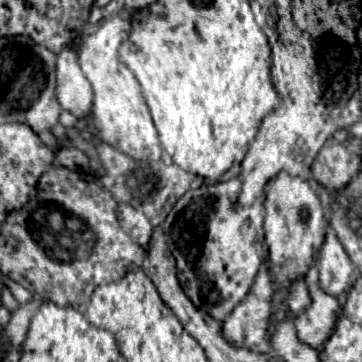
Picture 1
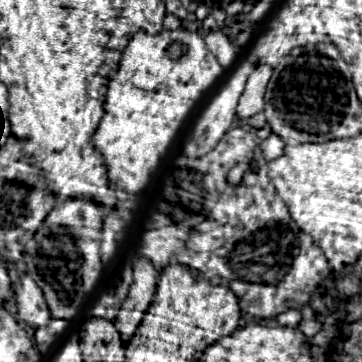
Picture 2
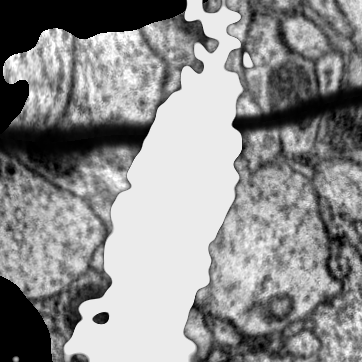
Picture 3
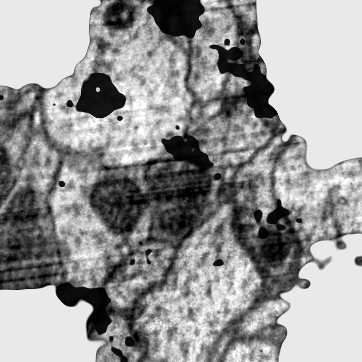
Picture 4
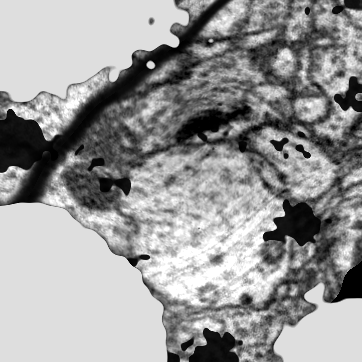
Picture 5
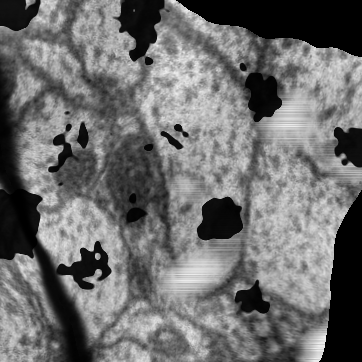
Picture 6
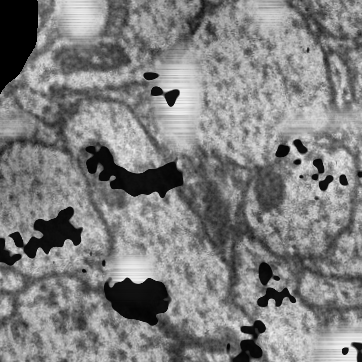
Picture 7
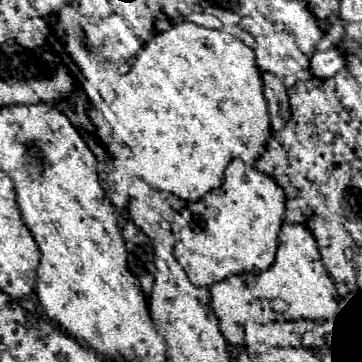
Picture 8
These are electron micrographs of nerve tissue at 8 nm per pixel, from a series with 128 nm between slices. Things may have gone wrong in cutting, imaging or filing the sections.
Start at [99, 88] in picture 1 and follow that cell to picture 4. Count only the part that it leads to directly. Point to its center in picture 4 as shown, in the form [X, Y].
[212, 28]

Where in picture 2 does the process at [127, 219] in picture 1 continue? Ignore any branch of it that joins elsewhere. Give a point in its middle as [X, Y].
[155, 249]

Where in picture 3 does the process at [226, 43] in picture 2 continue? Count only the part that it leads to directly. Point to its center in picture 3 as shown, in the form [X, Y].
[225, 333]

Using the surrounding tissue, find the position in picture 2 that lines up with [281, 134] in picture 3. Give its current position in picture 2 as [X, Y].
[97, 213]

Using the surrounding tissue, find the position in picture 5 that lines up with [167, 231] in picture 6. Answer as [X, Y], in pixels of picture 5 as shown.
[145, 111]

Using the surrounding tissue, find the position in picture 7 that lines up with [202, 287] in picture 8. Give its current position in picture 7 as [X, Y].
[280, 256]

